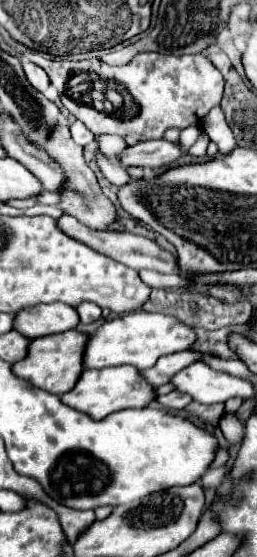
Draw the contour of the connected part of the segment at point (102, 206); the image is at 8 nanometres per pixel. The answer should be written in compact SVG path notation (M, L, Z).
M66 117L60 119L58 127L54 129L52 137L50 137L50 143L48 143L48 155L64 169L64 189L60 189L60 203L58 207L68 213L68 215L74 215L76 219L80 219L80 223L84 223L86 227L90 229L96 229L96 231L110 231L110 225L116 221L116 209L112 205L112 201L102 193L100 185L98 185L98 179L94 175L94 171L86 165L84 161L84 155L82 155L82 147L78 147L72 137L70 137L70 131L68 131L68 121Z

